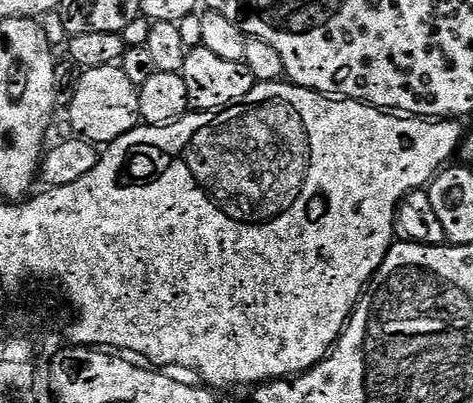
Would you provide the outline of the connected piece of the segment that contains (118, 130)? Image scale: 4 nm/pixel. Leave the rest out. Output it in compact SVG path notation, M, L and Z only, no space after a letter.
M120 64L86 69L80 76L69 101L69 125L80 140L104 147L137 128L141 121L139 89L124 74Z

